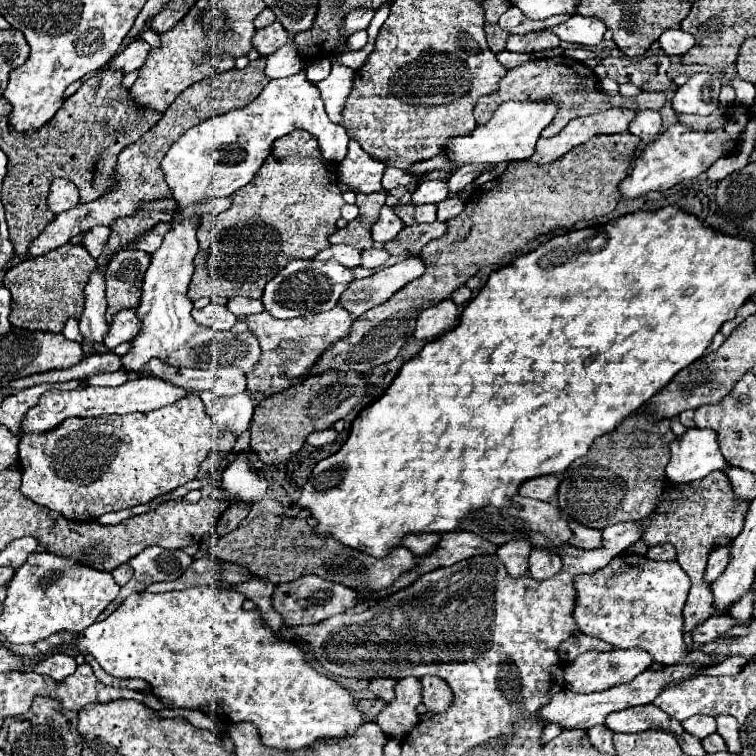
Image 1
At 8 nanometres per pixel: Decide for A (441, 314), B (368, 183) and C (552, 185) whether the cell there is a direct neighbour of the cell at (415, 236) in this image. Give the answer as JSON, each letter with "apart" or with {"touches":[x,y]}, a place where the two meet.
{"A":"apart","B":"apart","C":{"touches":[434,239]}}

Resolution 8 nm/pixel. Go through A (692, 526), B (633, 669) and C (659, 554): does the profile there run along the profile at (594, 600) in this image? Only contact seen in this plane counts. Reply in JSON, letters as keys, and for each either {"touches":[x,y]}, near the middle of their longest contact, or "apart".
{"A":{"touches":[685,603]},"B":{"touches":[636,647]},"C":{"touches":[659,560]}}

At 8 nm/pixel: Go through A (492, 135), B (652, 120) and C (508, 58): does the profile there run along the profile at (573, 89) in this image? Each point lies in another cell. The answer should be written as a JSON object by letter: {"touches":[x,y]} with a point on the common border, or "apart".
{"A":{"touches":[527,100]},"B":{"touches":[647,109]},"C":{"touches":[519,64]}}

